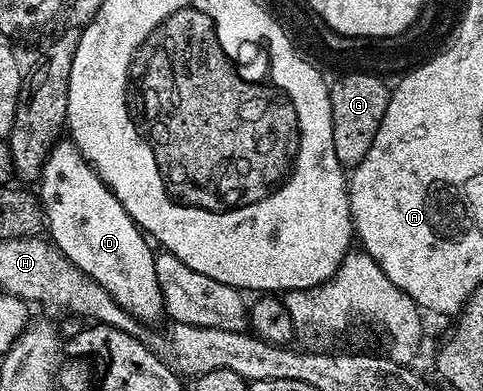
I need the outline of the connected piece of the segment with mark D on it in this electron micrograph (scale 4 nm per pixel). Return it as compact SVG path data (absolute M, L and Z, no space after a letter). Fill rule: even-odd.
M61 139L46 158L44 172L38 181L38 199L44 209L47 235L74 267L81 268L87 276L94 278L94 282L101 284L116 302L140 320L156 322L152 320L158 319L163 312L165 315L166 292L160 289L156 256L152 253L153 245L149 237L133 222L120 199L85 160L71 139Z

